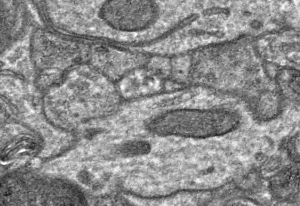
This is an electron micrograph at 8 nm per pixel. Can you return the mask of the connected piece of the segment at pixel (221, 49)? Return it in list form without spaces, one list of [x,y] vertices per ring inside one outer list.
[[[241,37],[233,42],[211,45],[192,52],[190,84],[240,96],[249,103],[259,119],[268,120],[278,115],[283,96],[276,80],[266,74],[265,62],[255,48],[255,39]]]

